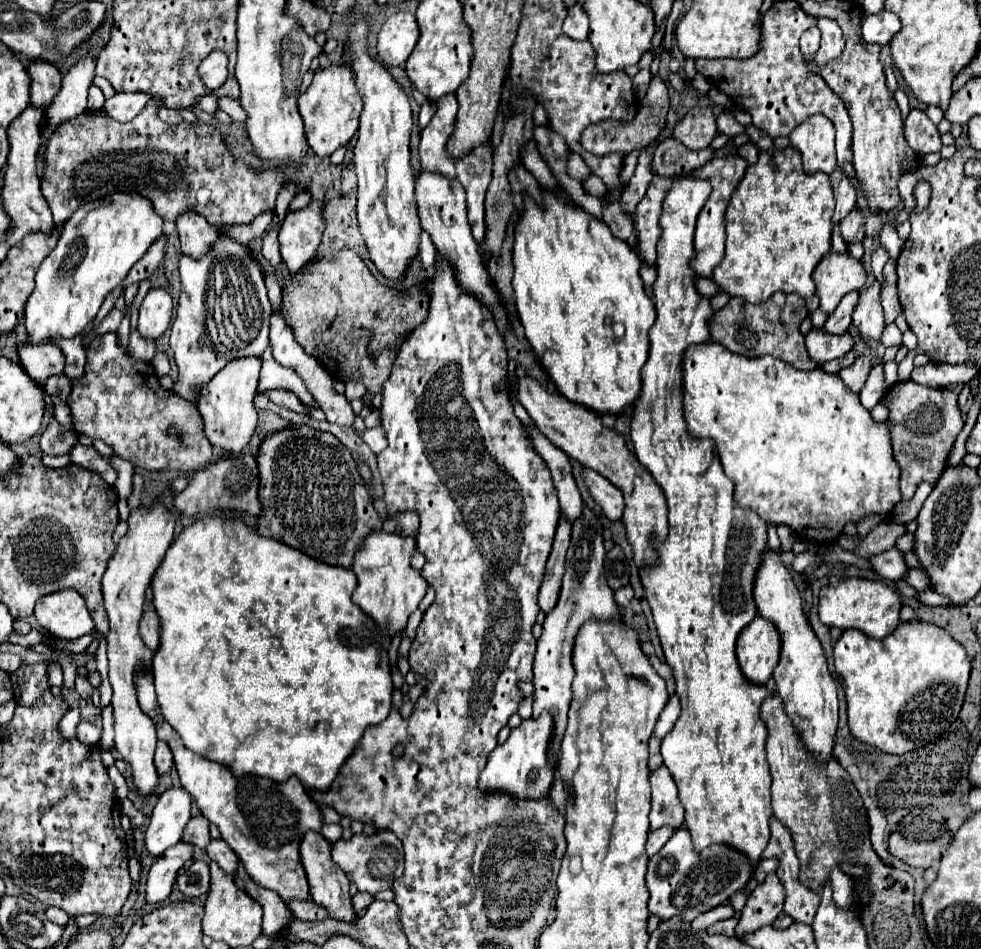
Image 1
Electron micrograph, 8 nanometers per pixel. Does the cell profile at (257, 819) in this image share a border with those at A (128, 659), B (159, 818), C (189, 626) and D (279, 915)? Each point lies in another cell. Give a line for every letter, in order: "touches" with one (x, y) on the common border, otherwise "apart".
A: touches (140, 704)
B: touches (188, 793)
C: touches (209, 758)
D: touches (258, 882)

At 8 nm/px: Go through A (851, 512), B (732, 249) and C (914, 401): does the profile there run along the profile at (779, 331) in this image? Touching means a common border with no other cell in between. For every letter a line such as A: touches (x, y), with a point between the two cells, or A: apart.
A: touches (762, 356)
B: touches (769, 297)
C: apart

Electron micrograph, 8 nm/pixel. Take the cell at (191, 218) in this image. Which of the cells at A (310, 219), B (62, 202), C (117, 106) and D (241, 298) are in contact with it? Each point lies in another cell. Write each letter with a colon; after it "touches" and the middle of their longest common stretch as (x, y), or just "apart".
A: apart
B: touches (199, 214)
C: apart
D: touches (203, 253)

